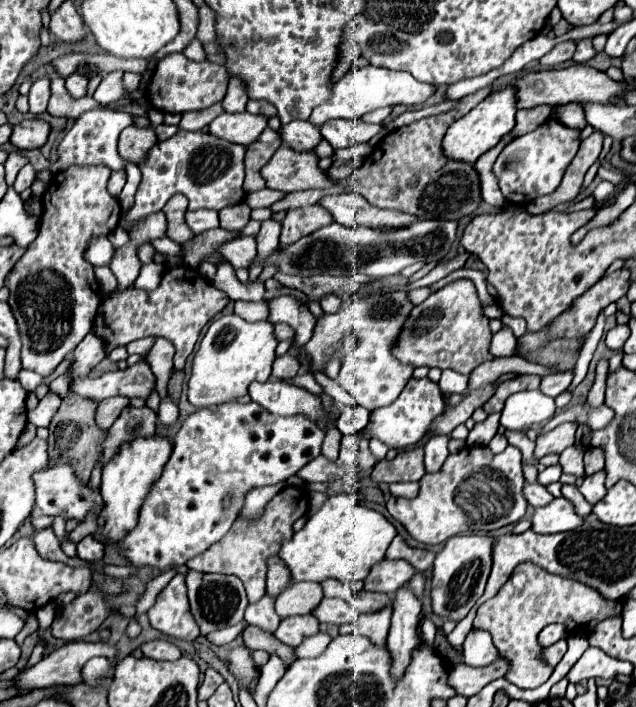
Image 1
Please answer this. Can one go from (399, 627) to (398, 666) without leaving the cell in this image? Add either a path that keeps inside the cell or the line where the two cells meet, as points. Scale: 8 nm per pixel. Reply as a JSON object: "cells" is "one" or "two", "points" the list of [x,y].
{"cells":"one","points":[[396,647]]}

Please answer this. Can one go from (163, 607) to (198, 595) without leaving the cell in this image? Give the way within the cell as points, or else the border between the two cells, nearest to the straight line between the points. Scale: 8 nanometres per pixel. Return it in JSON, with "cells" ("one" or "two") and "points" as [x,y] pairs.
{"cells":"two","points":[[185,577],[185,581],[188,586],[188,600],[190,600],[192,616],[194,617],[196,624],[198,624],[198,626],[201,628],[202,637]]}

